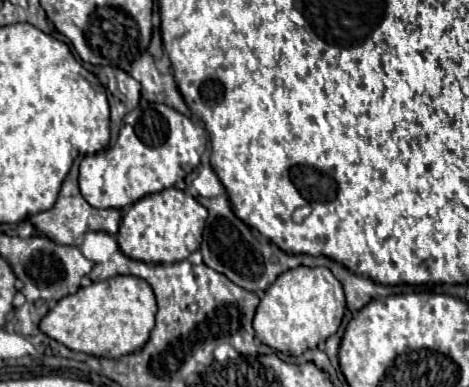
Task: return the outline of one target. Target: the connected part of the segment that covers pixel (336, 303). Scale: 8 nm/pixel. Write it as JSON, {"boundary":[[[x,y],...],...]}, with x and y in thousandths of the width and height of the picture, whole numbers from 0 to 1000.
{"boundary":[[[631,690],[606,700],[563,757],[546,814],[542,860],[571,897],[610,912],[644,917],[652,902],[674,897],[712,866],[729,835],[738,804],[738,773],[725,726],[699,690]]]}

